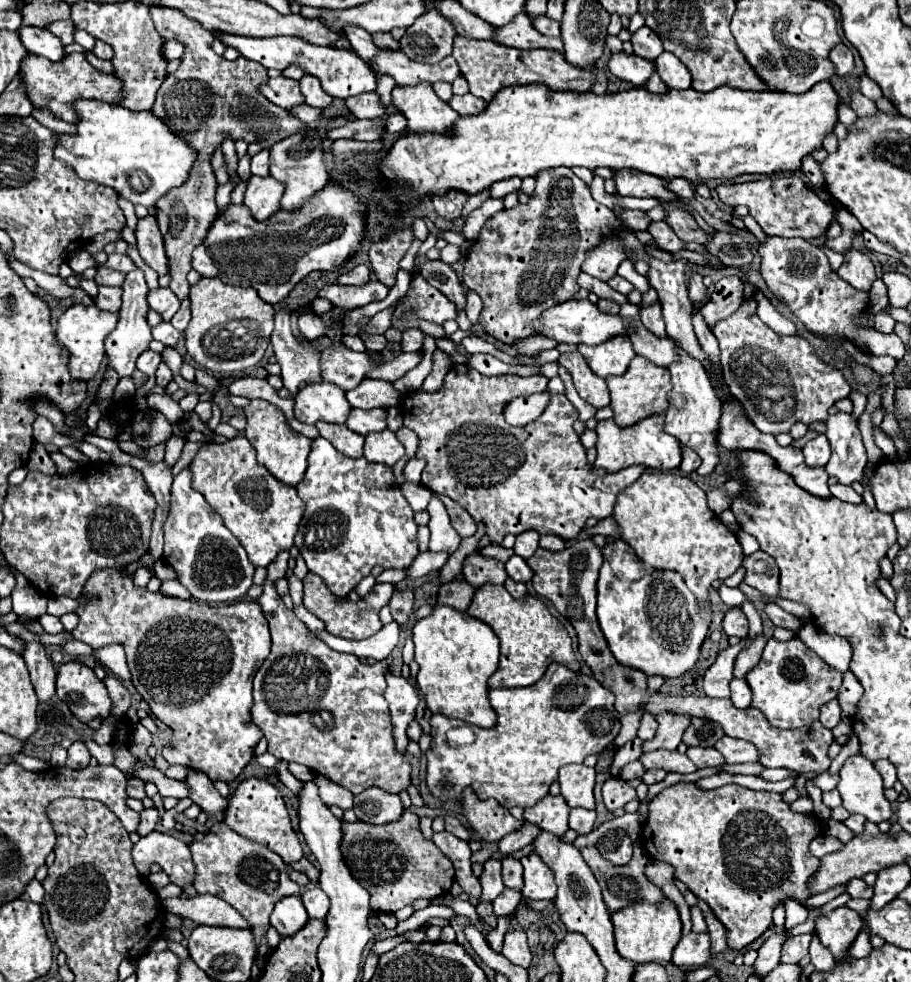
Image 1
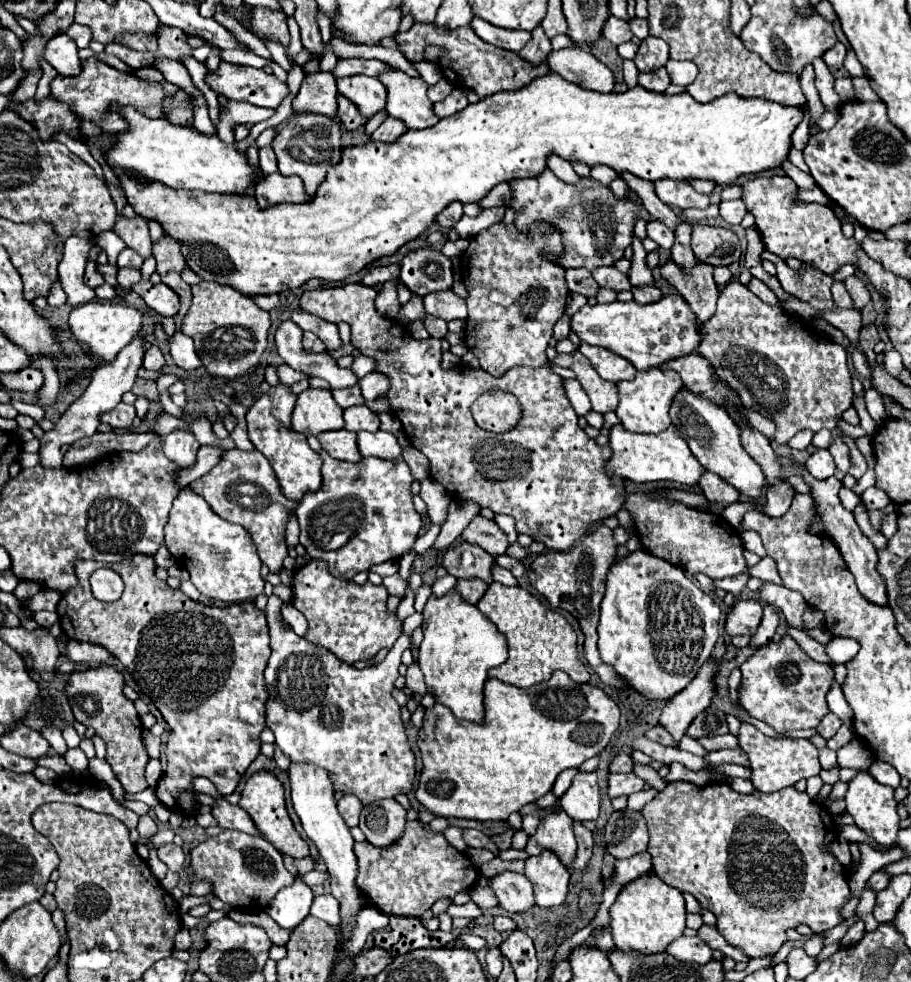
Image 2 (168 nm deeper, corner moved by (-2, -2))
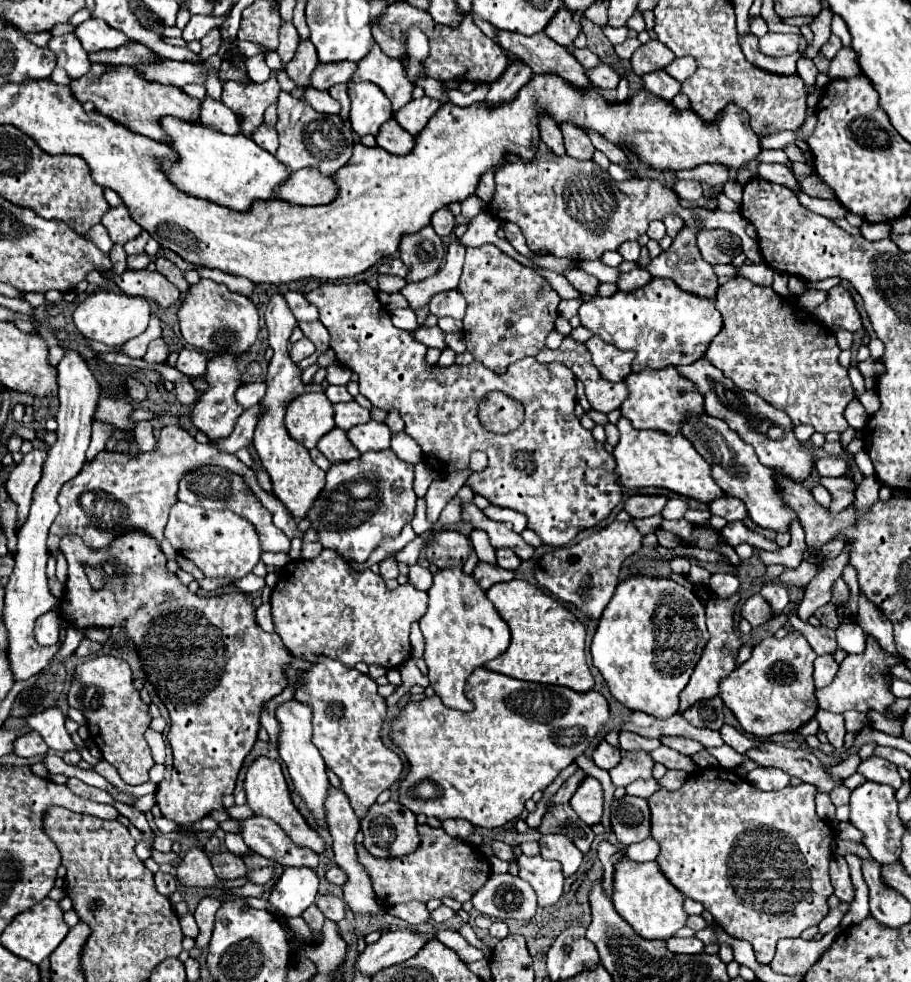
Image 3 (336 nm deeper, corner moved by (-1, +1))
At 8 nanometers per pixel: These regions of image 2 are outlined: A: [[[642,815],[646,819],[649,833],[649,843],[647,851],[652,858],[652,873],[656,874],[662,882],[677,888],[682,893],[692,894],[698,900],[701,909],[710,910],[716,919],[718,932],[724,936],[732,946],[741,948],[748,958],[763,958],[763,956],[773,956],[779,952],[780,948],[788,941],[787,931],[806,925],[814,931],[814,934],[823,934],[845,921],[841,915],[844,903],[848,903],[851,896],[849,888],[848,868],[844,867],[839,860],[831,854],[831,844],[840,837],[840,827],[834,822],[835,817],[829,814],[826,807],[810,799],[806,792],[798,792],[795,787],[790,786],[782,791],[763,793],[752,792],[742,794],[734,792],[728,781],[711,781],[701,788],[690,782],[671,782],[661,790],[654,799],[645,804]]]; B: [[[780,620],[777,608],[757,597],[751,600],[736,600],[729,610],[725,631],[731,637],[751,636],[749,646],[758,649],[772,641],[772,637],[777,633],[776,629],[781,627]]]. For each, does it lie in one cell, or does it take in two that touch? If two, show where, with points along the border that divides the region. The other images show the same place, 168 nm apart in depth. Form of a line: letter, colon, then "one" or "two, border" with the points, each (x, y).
A: one
B: two, border (761, 601), (761, 619), (751, 637)

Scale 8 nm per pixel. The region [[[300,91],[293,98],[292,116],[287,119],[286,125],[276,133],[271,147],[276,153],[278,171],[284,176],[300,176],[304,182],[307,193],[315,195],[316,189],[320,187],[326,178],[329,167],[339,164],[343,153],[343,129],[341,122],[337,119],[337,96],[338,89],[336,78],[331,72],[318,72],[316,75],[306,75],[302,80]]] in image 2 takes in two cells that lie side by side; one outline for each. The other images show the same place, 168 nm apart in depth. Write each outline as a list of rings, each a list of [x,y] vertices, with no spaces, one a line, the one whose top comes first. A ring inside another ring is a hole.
[[[319,71],[316,75],[306,75],[301,84],[300,91],[293,98],[294,111],[337,117],[338,89],[331,72]]]
[[[293,111],[286,125],[275,135],[271,147],[276,153],[278,171],[284,176],[300,176],[307,193],[315,195],[329,167],[339,164],[343,153],[343,129],[337,117]]]

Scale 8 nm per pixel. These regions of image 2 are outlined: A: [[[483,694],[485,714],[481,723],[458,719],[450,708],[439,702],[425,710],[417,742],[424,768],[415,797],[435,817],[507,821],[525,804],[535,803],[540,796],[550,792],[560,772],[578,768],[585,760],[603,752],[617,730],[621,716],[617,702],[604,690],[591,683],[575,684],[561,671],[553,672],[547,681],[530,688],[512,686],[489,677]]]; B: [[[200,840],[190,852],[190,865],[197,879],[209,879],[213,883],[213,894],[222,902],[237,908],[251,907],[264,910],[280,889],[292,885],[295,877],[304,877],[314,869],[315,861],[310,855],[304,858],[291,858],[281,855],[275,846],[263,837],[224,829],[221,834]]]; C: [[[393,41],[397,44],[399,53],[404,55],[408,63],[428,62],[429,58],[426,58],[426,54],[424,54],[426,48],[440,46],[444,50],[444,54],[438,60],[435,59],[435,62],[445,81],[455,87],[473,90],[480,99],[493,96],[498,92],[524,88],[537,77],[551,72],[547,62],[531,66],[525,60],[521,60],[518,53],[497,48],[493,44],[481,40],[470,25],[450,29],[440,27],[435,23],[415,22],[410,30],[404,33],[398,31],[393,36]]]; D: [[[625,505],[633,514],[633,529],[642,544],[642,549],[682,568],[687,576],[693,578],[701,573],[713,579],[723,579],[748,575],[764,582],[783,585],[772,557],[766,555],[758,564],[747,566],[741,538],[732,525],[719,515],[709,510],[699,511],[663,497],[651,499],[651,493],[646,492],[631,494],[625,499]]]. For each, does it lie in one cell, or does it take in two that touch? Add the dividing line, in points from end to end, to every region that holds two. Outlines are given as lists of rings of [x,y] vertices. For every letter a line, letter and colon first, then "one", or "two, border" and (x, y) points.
A: one
B: two, border (283, 855), (282, 863), (294, 877)
C: one
D: one

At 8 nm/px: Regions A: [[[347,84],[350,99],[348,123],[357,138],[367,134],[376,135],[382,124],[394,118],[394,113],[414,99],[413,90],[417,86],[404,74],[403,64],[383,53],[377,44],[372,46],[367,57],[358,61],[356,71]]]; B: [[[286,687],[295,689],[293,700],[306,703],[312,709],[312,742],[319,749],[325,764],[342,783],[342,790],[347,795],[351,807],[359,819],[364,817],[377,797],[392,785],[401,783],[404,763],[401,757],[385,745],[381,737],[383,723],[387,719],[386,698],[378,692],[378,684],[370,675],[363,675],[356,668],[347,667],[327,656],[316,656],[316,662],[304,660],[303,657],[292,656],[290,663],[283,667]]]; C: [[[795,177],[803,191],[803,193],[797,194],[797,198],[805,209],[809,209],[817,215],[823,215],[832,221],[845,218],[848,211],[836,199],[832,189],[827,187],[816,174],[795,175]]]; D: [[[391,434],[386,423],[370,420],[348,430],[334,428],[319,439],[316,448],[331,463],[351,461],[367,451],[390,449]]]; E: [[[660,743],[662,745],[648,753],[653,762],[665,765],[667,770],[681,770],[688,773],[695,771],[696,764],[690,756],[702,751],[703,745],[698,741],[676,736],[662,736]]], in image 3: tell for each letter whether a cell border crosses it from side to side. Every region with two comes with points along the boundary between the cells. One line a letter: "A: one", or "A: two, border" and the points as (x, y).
A: two, border (350, 81), (371, 81), (387, 97), (393, 113)
B: one
C: two, border (803, 193), (821, 198), (835, 199)
D: two, border (347, 430), (346, 436), (362, 453)
E: two, border (662, 745), (669, 746), (689, 756)

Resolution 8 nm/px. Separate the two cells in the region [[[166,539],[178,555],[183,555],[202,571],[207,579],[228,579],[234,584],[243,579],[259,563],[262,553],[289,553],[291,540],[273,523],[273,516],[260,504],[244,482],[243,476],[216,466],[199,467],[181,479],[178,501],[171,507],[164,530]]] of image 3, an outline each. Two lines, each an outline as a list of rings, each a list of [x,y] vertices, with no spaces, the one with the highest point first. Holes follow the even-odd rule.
[[[216,466],[199,467],[186,477],[181,479],[178,487],[178,501],[182,501],[192,506],[203,507],[205,510],[229,510],[243,519],[247,519],[255,526],[260,540],[260,548],[262,553],[289,553],[291,540],[285,533],[280,532],[273,523],[273,516],[260,504],[252,492],[244,482],[243,476],[230,469]]]
[[[182,501],[171,507],[164,539],[178,555],[193,561],[207,579],[228,579],[230,584],[251,573],[262,554],[255,526],[247,519],[229,510],[205,510]]]

